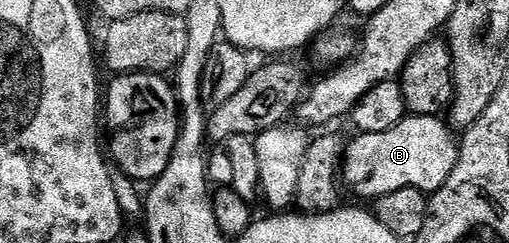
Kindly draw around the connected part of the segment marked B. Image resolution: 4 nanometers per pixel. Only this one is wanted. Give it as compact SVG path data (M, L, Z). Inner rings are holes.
M408 114L407 118L402 119L397 125L393 125L393 129L385 129L385 133L356 134L354 136L356 139L353 140L352 143L348 142L346 144L341 164L341 179L345 184L346 190L348 187L353 194L360 195L363 199L371 199L371 201L378 201L383 195L395 193L401 189L409 189L410 187L426 193L434 193L434 191L436 191L436 189L438 189L441 185L445 185L445 181L449 177L449 173L453 173L455 171L455 162L459 159L459 143L457 142L457 135L455 139L454 133L442 123L443 121L444 120L442 118L433 115Z

